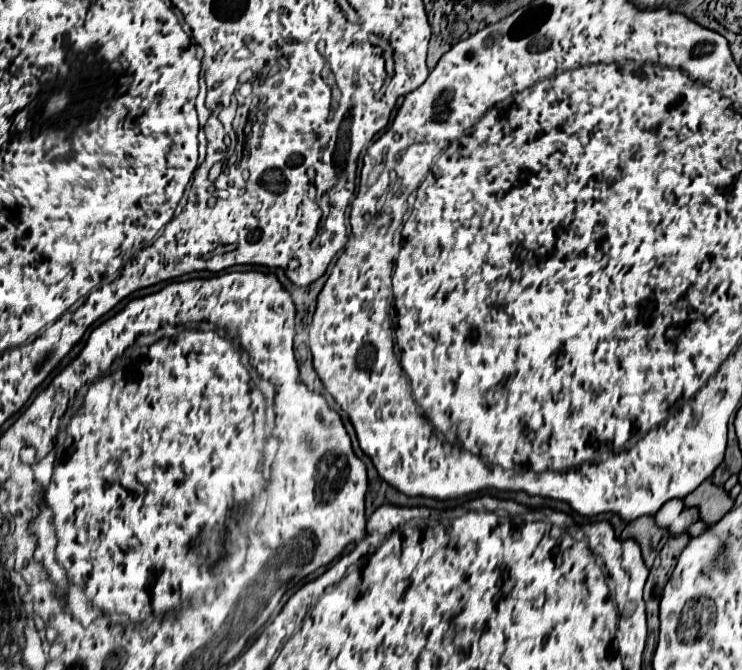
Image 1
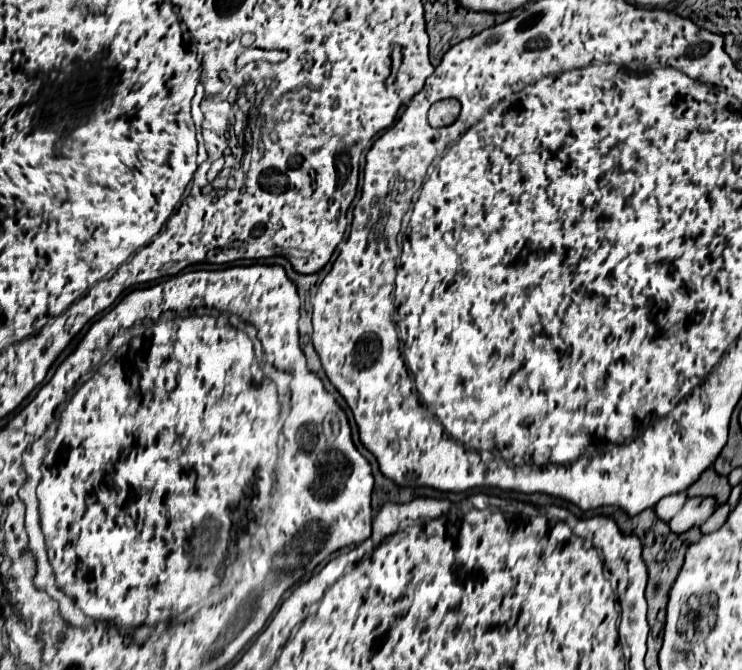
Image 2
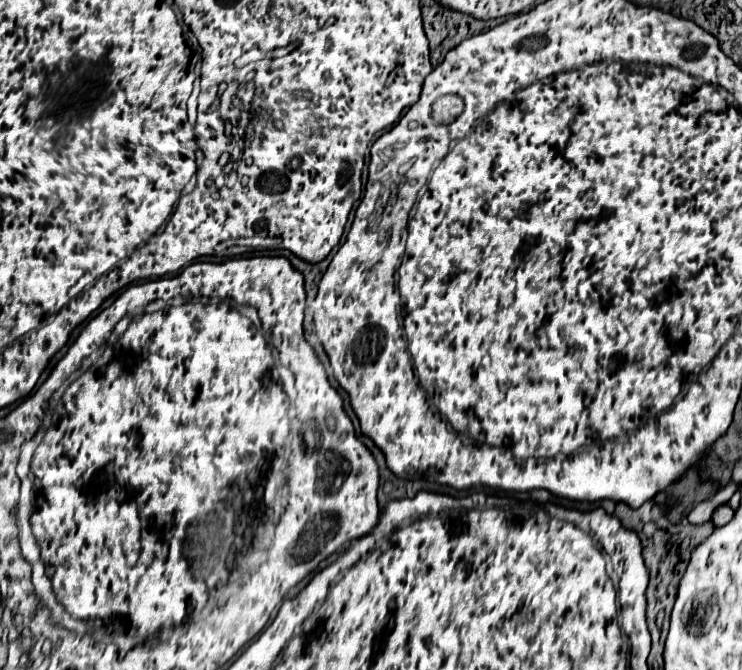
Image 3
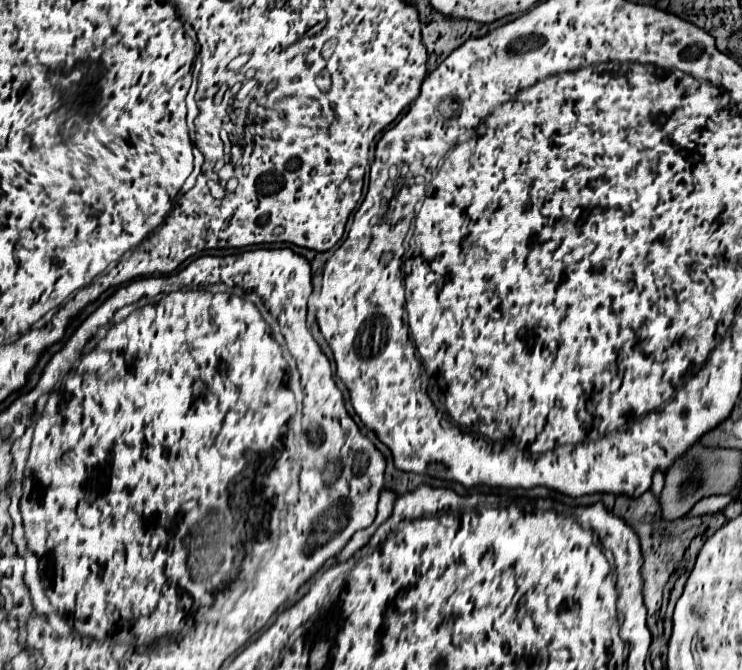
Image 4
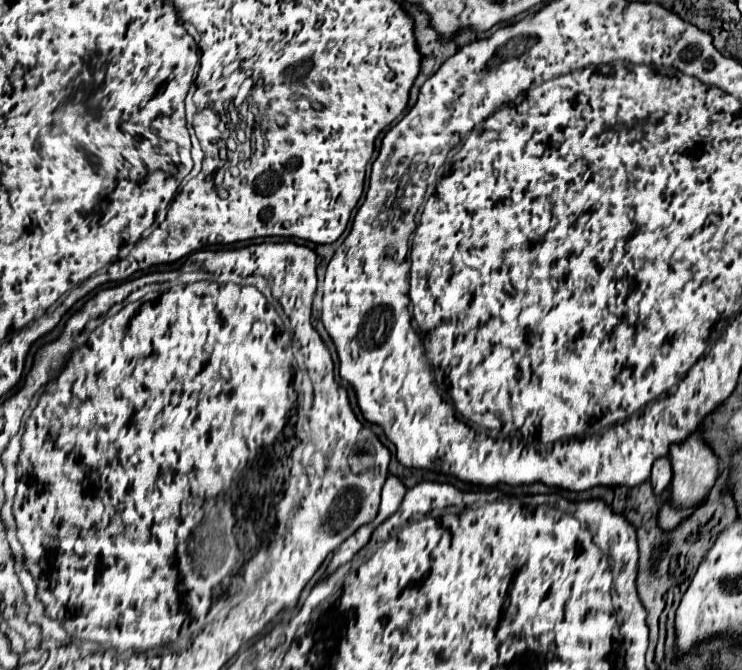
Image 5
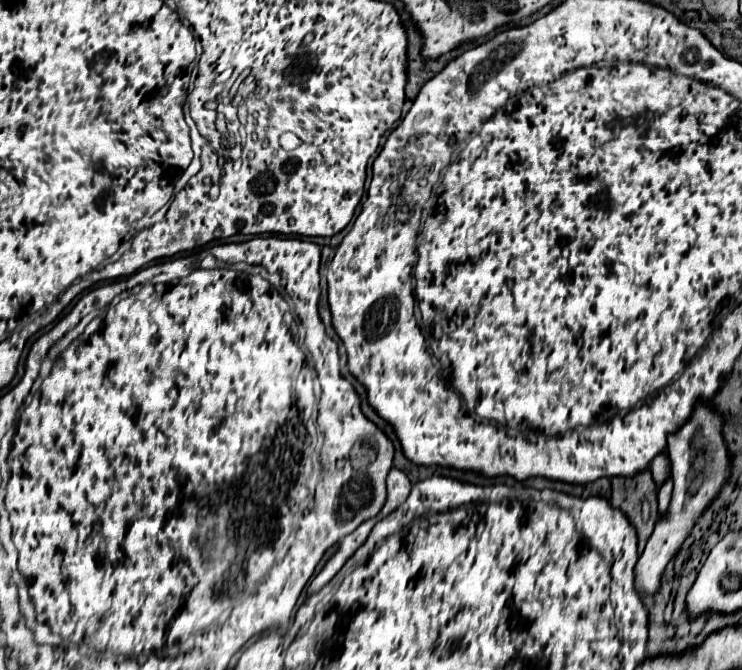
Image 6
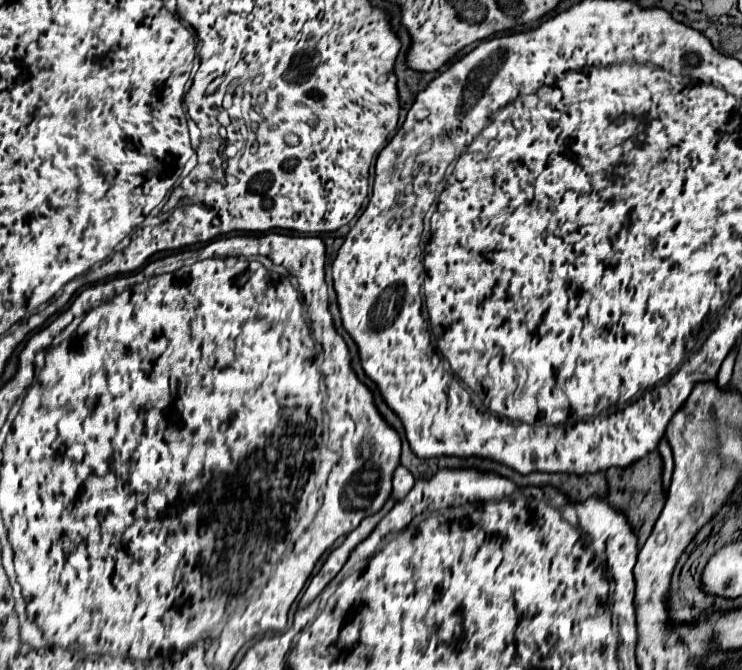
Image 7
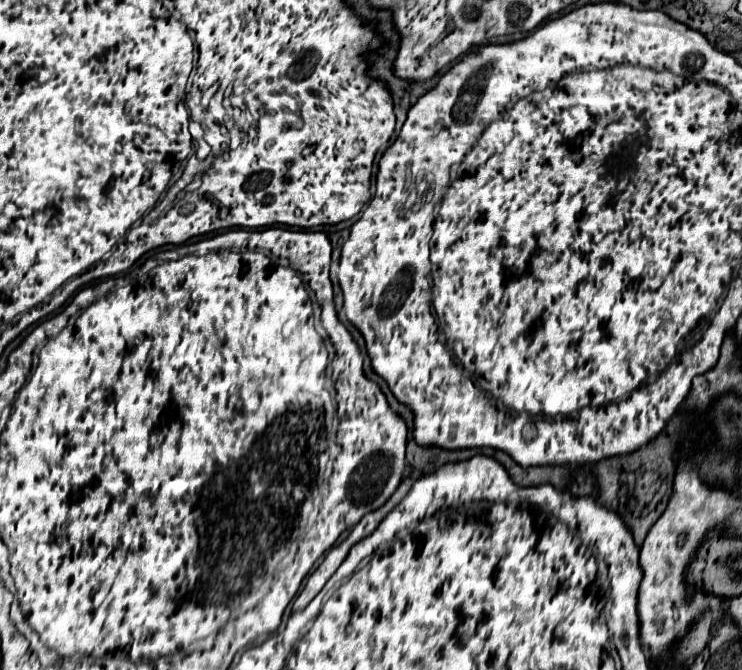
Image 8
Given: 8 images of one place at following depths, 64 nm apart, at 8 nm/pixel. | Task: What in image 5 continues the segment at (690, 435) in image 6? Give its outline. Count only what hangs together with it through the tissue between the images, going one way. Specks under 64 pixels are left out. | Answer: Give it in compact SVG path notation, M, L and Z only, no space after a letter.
M696 432L684 444L676 444L676 448L672 448L670 452L670 460L672 460L672 470L674 470L672 504L676 508L690 508L698 504L702 498L706 498L708 490L714 486L716 476L718 476L718 460L712 448L702 442L700 434Z

